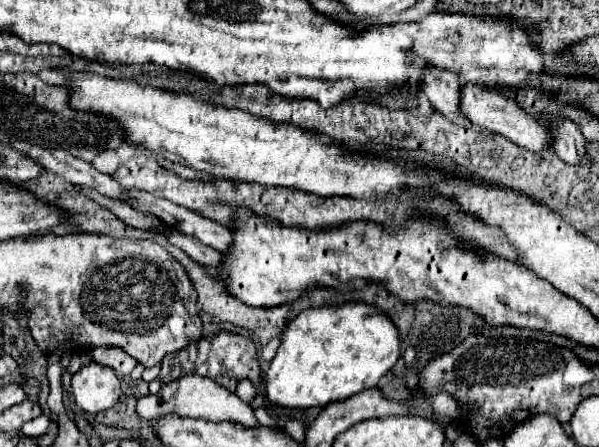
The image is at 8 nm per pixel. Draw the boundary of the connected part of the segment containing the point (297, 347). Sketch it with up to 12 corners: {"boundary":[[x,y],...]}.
{"boundary":[[372,305],[316,307],[284,329],[266,397],[326,407],[400,357]]}

